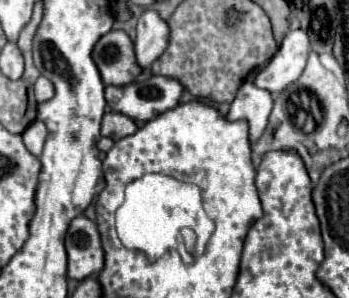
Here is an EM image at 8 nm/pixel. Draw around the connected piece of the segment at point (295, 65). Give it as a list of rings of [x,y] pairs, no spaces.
[[[302,29],[290,31],[278,47],[278,53],[268,61],[264,69],[258,71],[258,75],[254,77],[254,85],[270,91],[272,95],[280,93],[284,87],[288,87],[292,81],[300,77],[300,73],[306,67],[308,51],[308,35]]]

